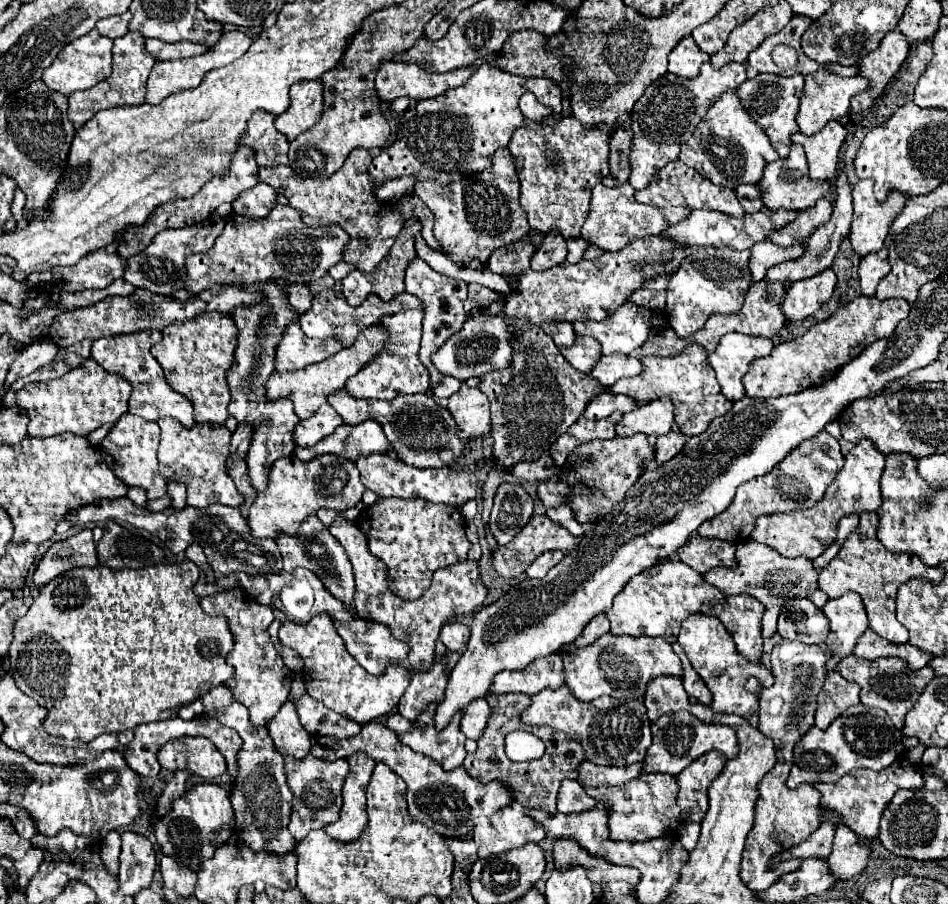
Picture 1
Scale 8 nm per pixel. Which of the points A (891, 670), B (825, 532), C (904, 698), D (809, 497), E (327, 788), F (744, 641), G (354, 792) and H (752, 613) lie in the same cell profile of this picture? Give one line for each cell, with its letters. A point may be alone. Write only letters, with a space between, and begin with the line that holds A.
A C
B
D
E
F H
G

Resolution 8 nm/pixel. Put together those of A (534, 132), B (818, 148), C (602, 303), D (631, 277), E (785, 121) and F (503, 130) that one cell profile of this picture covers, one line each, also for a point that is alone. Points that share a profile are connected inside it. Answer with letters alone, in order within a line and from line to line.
A
B
C D
E
F

